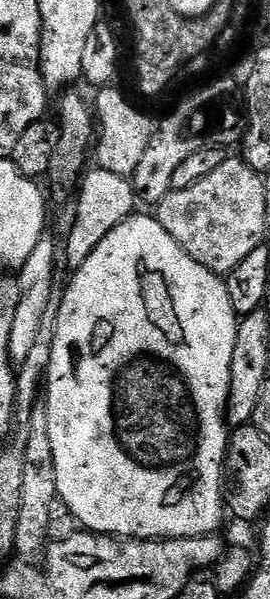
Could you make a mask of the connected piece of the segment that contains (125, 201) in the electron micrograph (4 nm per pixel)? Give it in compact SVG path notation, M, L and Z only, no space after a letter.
M93 167L82 176L79 182L79 188L75 194L75 212L73 214L73 226L69 229L64 238L65 249L63 245L63 261L70 265L70 270L76 271L87 263L87 258L91 256L91 251L107 239L107 235L123 219L132 217L135 212L135 194L133 192L132 180L128 177L111 175L111 171Z

